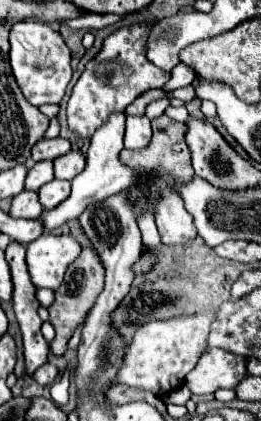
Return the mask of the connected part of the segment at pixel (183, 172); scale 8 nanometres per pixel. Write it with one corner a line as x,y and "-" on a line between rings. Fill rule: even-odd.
161,114
159,118
151,120
151,128
153,128
153,138
145,148
141,148
141,150
123,150
121,152
123,164
127,164
131,168
143,168
143,170
163,168
165,172
169,172
171,176
175,176
179,180
191,180
191,176
193,176
191,152
189,152
189,148
185,144
187,124
185,122
175,122
167,114

